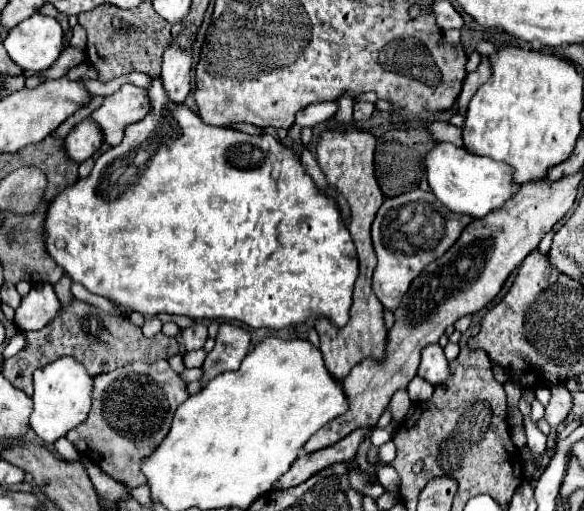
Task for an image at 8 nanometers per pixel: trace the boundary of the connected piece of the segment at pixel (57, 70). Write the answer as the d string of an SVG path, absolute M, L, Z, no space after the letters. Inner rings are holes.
M67 48L62 51L52 68L40 73L25 71L24 75L26 78L40 75L45 81L62 78L72 66L78 66L80 62L84 62L84 58L86 58L86 54L82 48Z

